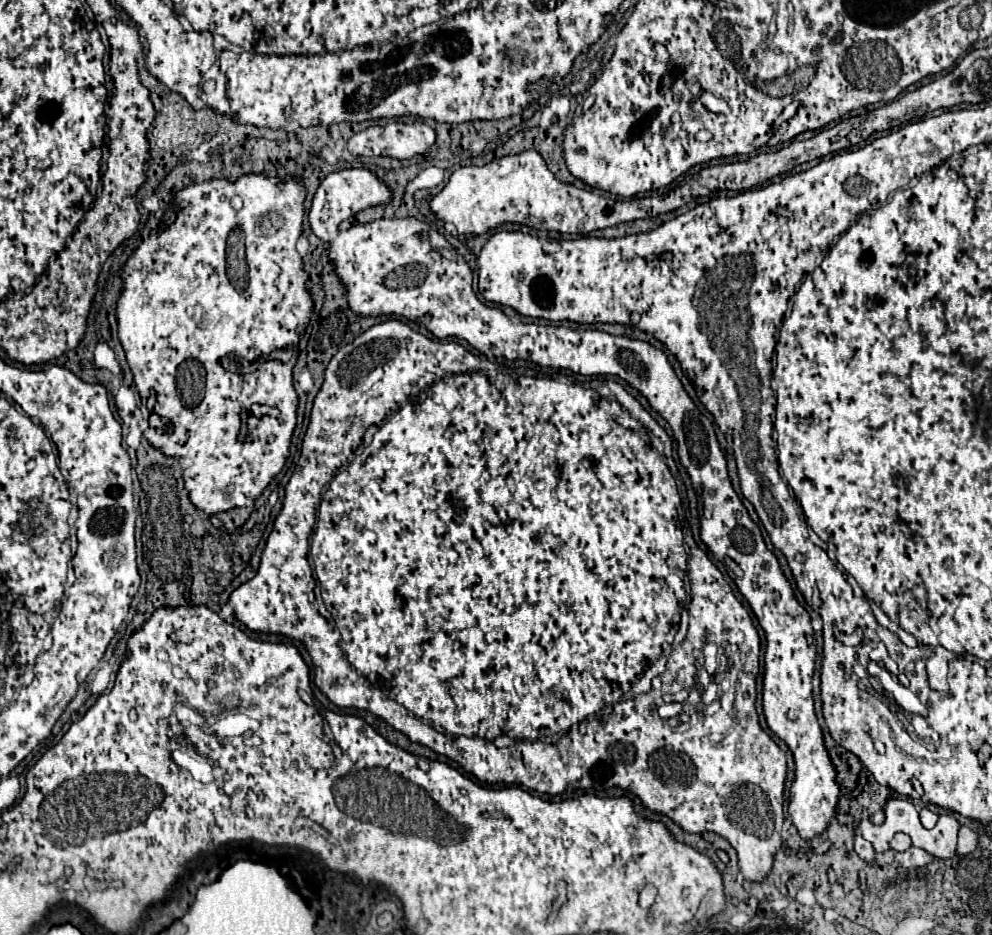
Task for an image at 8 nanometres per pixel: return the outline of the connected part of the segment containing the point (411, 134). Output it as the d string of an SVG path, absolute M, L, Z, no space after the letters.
M388 122L354 134L348 142L348 150L354 156L390 156L406 160L416 154L424 154L434 140L434 130L422 122Z

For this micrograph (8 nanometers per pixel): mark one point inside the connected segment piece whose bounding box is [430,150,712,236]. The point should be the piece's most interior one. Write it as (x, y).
(520, 189)

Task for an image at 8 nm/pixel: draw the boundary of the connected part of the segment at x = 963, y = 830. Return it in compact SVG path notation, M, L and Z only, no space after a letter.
M960 826L958 832L958 856L966 856L970 852L974 852L976 848L976 832L972 832L966 826Z

